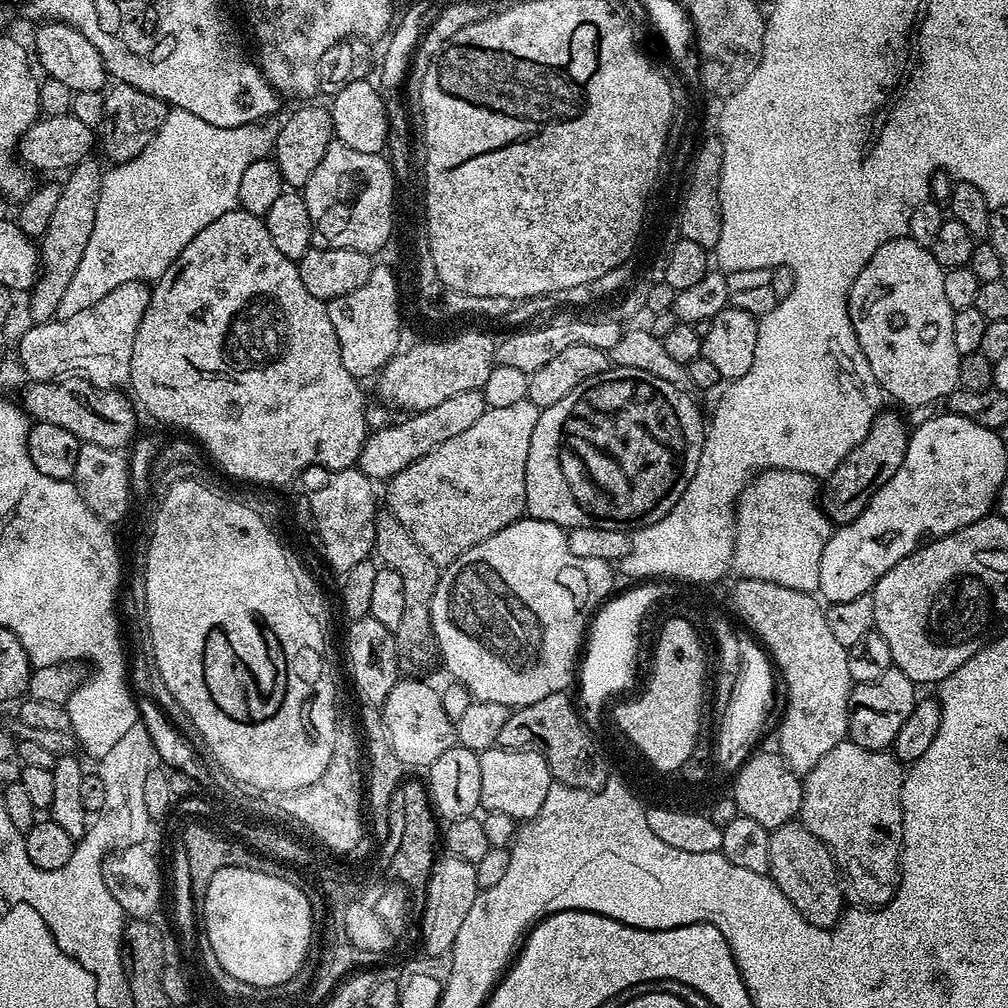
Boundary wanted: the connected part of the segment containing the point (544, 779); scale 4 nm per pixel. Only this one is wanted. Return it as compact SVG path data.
M497 746L479 753L479 757L482 770L480 808L484 812L510 814L510 818L523 822L542 810L542 802L546 802L546 794L554 783L542 754Z

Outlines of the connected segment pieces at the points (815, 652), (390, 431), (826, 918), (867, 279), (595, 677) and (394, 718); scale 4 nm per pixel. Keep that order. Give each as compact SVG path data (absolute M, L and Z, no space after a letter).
M764 580L759 585L740 584L738 607L744 611L746 623L752 623L756 632L762 633L762 642L771 662L784 675L788 687L788 705L784 708L784 721L780 724L780 745L778 751L785 764L797 774L806 774L827 752L834 750L848 736L848 710L852 699L853 682L846 667L848 649L834 638L828 625L828 613L815 595L799 592L782 585L772 585Z
M481 389L462 390L462 394L454 394L446 398L446 402L438 402L438 406L430 406L425 412L411 413L401 424L389 422L383 428L369 431L364 438L364 445L360 451L358 467L361 472L374 482L387 482L393 476L397 476L410 462L418 462L422 454L430 454L434 446L442 446L446 438L455 438L457 434L463 434L482 418L489 406L484 401L484 393Z
M799 822L783 824L769 831L770 838L770 866L768 875L790 898L794 910L806 918L810 926L819 928L834 928L840 922L840 917L845 911L846 892L842 887L842 876L836 866L836 859L825 844L806 826Z
M899 236L896 240L886 242L886 246L879 248L874 254L874 258L870 258L870 262L866 262L862 274L858 274L858 278L848 295L848 313L854 326L854 334L862 346L862 354L866 354L866 362L870 362L870 370L874 370L874 378L878 378L881 388L891 399L893 396L898 403L906 404L905 406L909 409L931 406L930 404L934 403L935 400L943 401L960 382L960 355L958 350L954 350L954 312L950 302L946 302L946 290L942 286L944 273L945 269L940 267L931 250L923 248L908 236Z
M632 586L629 587L627 590L624 590L621 596L619 596L619 594L613 595L611 599L601 604L598 611L595 613L595 615L593 615L590 621L590 627L586 633L586 647L583 649L582 652L582 663L579 665L578 668L578 688L580 684L580 700L581 700L581 701L579 700L579 703L582 705L582 708L583 708L582 703L584 703L585 709L583 708L583 711L585 713L598 711L599 708L602 707L603 704L606 703L607 700L611 698L611 696L616 696L619 694L620 691L623 690L623 688L630 687L632 684L632 676L637 675L638 670L632 664L632 653L633 649L635 648L635 633L637 628L637 621L640 621L641 612L644 612L644 600L646 600L646 598L634 598L634 586Z
M397 680L394 690L390 690L382 705L382 719L394 754L398 754L400 763L409 769L427 769L441 754L446 754L448 748L453 747L456 738L454 722L446 710L442 710L440 692L424 680Z

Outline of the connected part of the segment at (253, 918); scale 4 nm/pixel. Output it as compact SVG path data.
M223 868L210 879L209 889L202 905L202 927L209 938L223 970L249 983L252 987L278 987L294 981L308 956L312 944L312 910L306 894L280 876L259 872L256 868Z

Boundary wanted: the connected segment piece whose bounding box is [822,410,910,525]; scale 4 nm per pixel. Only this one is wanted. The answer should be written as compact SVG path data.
M881 411L879 416L874 418L866 438L846 458L834 471L830 473L822 484L822 507L825 516L829 521L837 525L849 524L870 502L872 497L881 486L890 482L902 466L902 458L906 458L906 446L910 435L910 424L902 415L896 412Z

